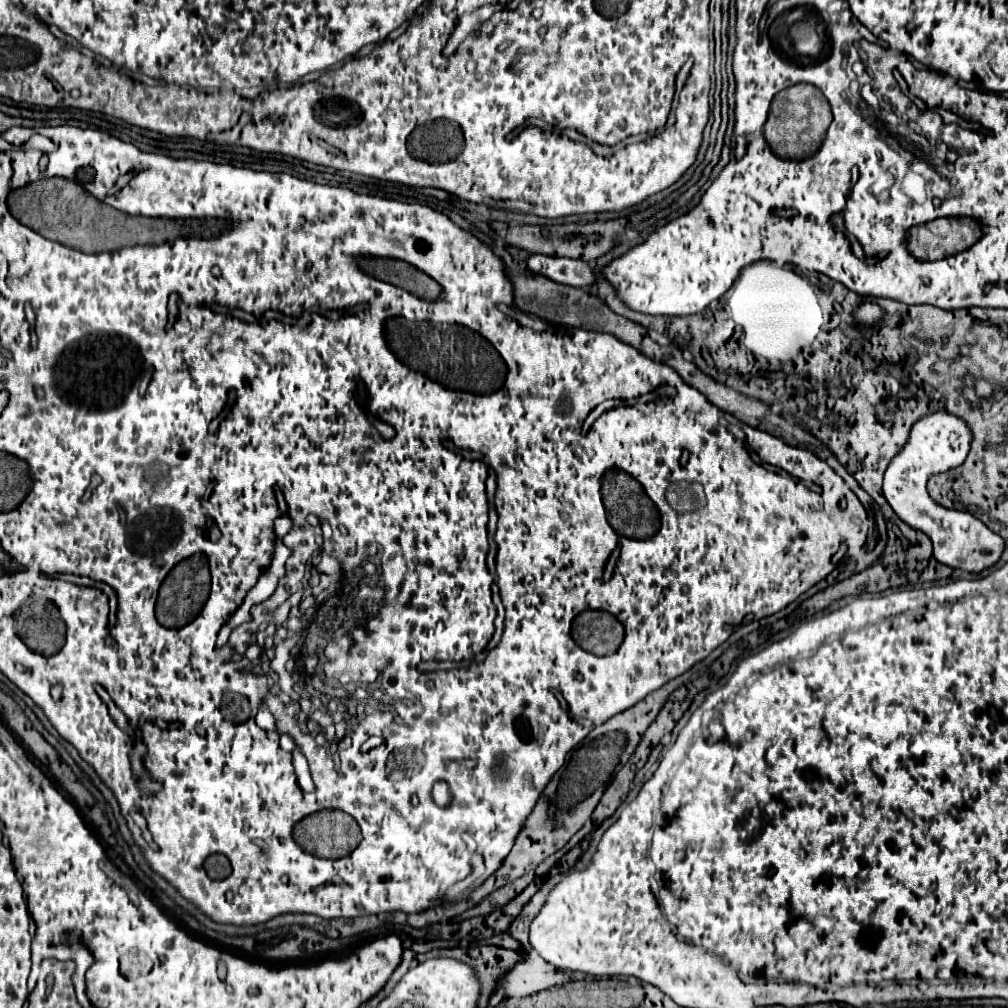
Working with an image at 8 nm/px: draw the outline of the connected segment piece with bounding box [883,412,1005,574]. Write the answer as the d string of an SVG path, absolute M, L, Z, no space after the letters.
M937 412L935 416L925 416L911 428L909 442L905 444L903 452L891 460L885 480L883 480L883 494L895 514L915 530L925 532L933 542L935 558L951 568L959 568L965 572L983 572L985 568L993 566L1003 548L1005 540L991 532L981 520L971 516L963 510L949 510L937 504L927 492L927 480L935 472L947 472L965 462L971 444L971 432L957 416L947 412Z

